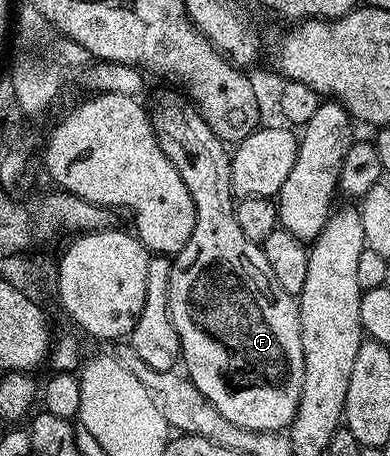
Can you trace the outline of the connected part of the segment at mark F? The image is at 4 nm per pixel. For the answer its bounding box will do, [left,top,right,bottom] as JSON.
[152,93,304,432]

